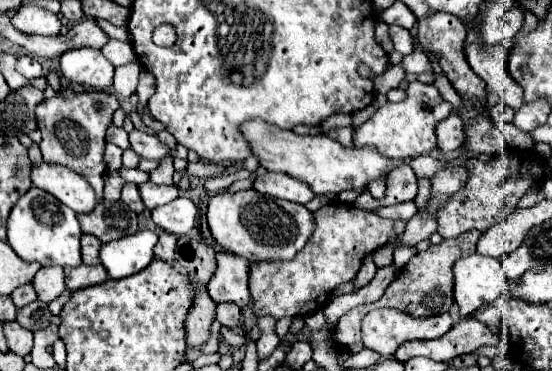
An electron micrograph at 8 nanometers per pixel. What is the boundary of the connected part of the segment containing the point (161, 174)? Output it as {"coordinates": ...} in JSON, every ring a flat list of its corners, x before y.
{"coordinates":[[166,156,154,172,150,172,150,180,154,184,174,184,172,176,174,176,174,166,172,166,172,158,170,156]]}

